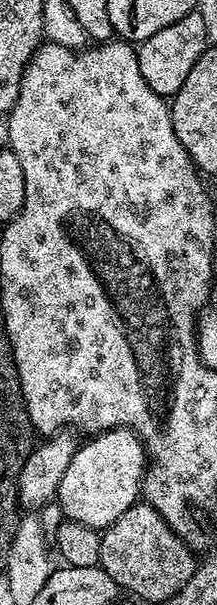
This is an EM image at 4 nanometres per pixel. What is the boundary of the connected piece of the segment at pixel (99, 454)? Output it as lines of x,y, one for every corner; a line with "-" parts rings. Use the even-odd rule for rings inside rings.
126,427
100,432
85,442
78,446
67,473
63,473
63,481
59,481
56,503
62,507
65,519
104,529
119,521
142,494
141,481
147,466
145,445

